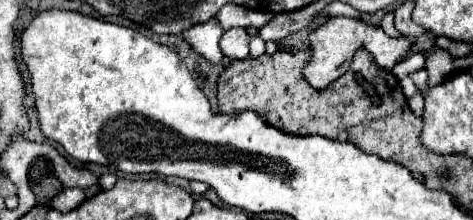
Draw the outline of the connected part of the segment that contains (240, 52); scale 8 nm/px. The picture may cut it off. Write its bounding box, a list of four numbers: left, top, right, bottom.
[220,28,250,59]

